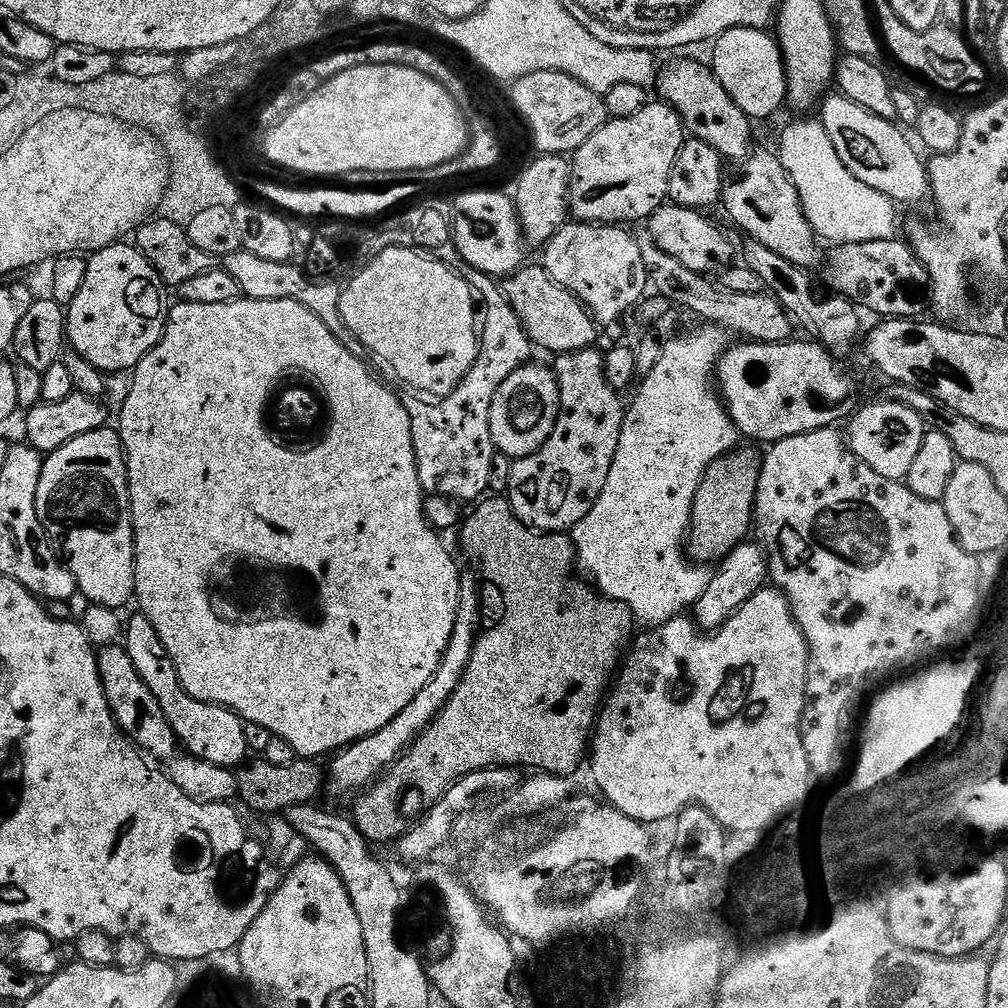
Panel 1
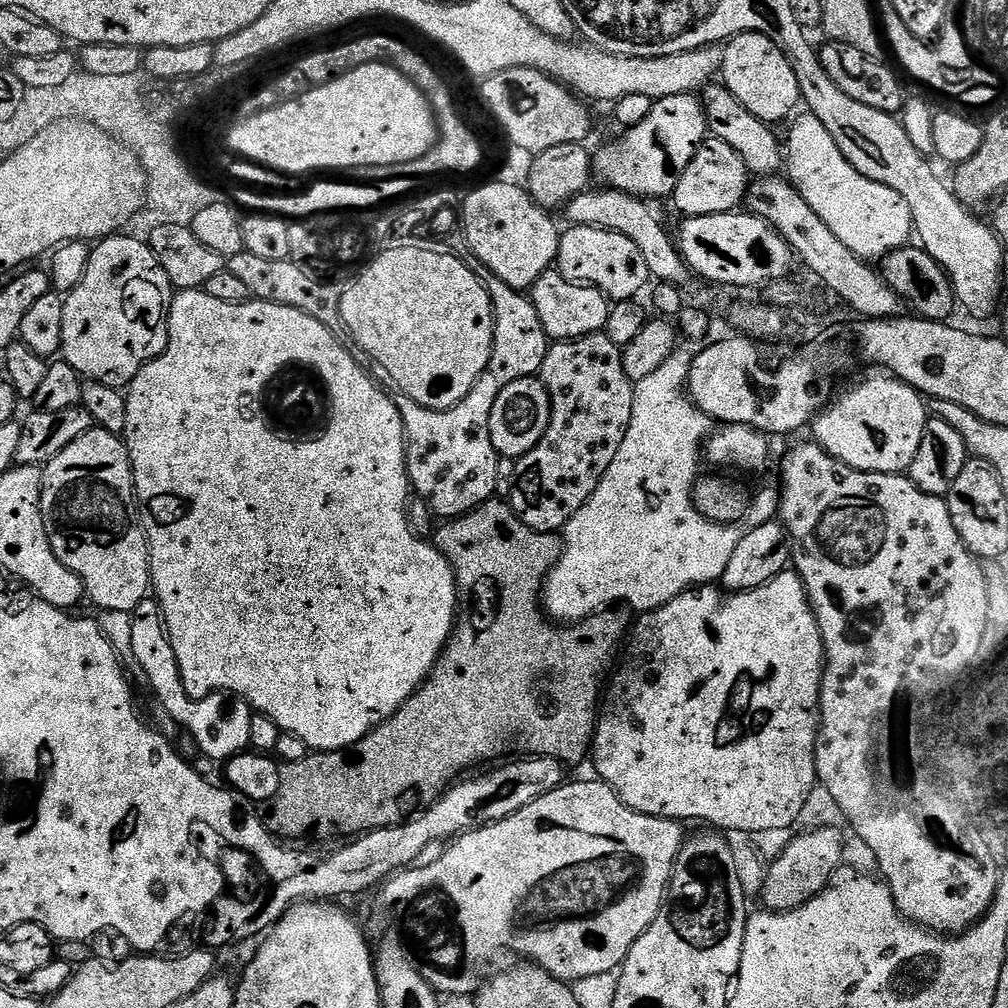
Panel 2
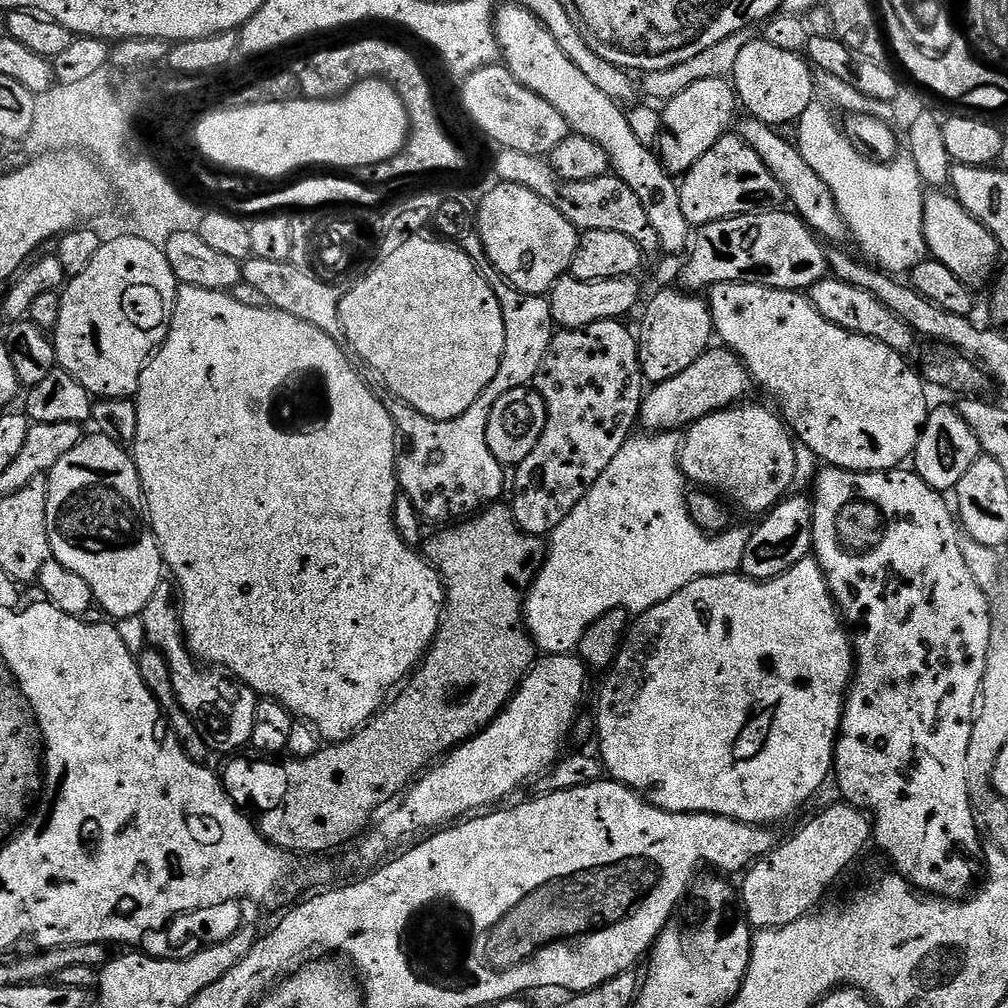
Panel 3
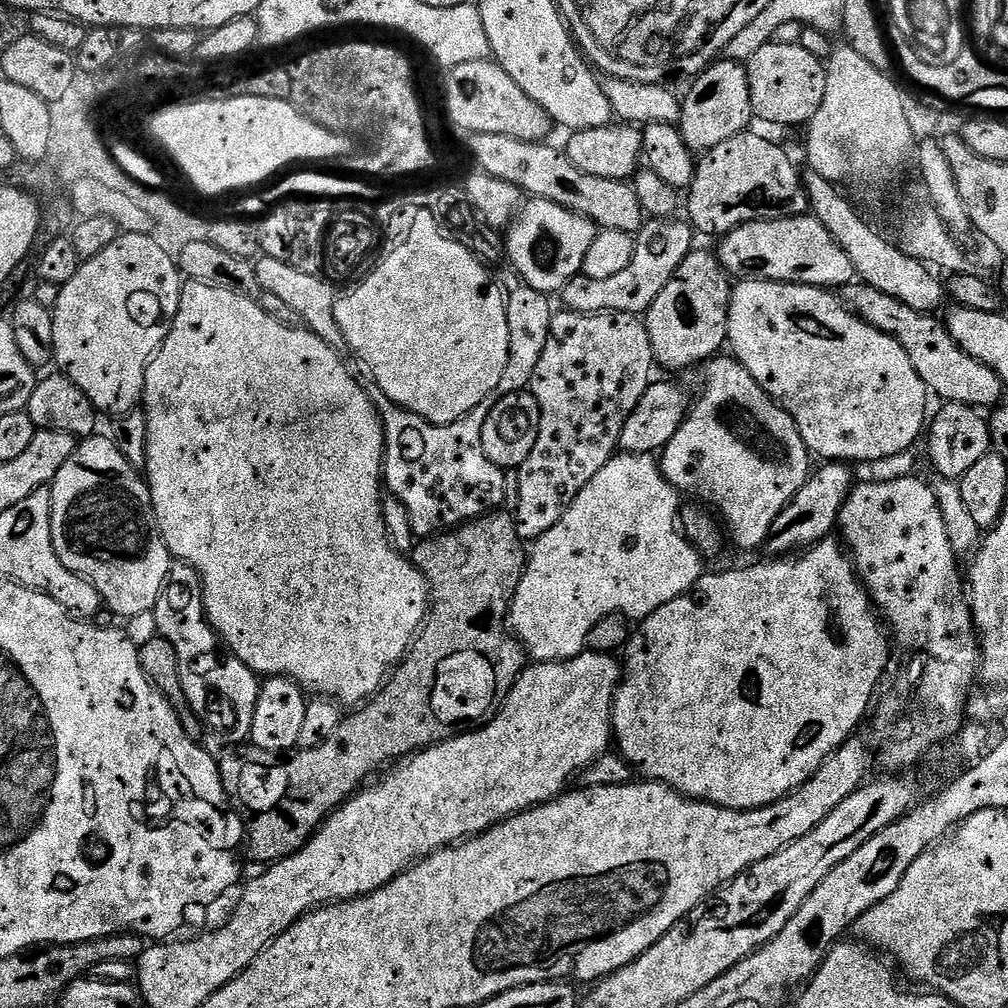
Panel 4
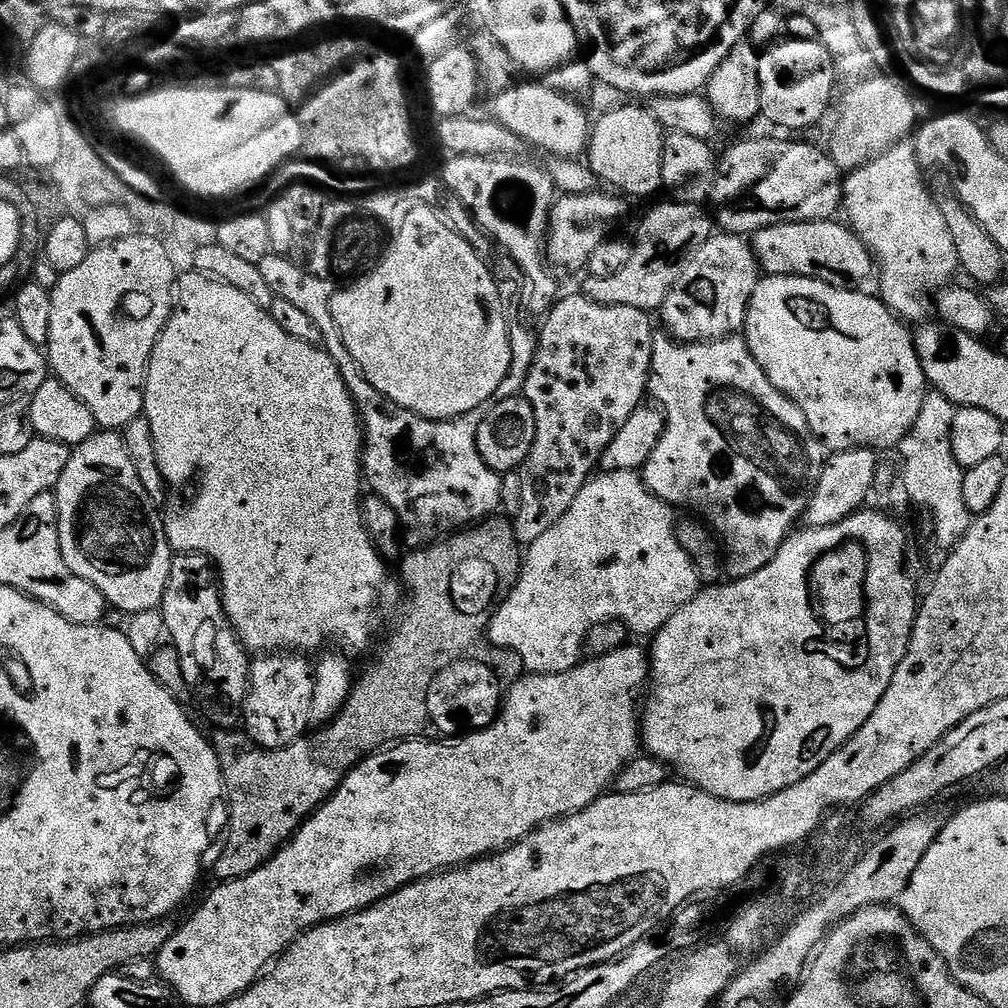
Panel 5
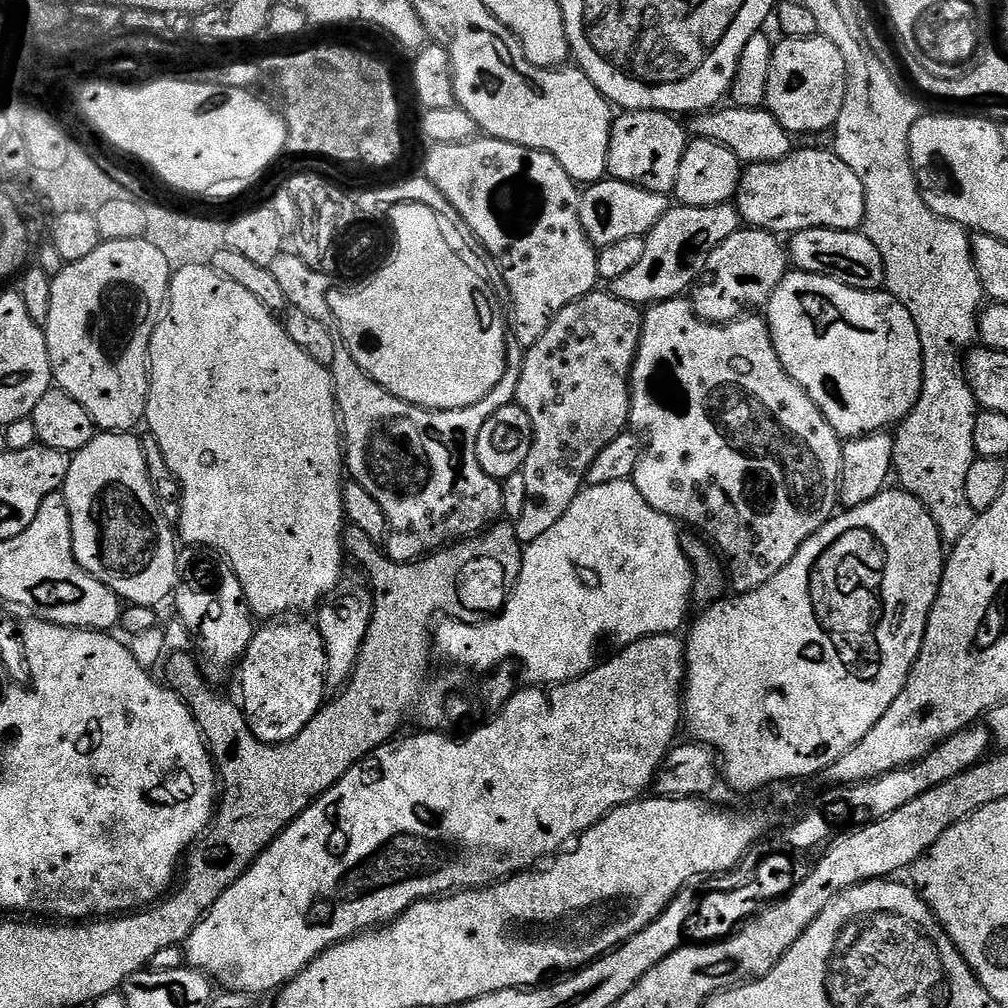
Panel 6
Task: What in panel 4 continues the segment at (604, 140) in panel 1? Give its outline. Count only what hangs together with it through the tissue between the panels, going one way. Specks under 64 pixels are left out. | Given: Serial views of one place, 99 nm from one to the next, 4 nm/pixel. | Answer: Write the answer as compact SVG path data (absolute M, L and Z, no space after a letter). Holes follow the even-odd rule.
M727 58L717 59L691 81L692 89L683 93L678 125L686 146L694 154L709 152L718 142L734 138L753 123L748 70L743 63Z

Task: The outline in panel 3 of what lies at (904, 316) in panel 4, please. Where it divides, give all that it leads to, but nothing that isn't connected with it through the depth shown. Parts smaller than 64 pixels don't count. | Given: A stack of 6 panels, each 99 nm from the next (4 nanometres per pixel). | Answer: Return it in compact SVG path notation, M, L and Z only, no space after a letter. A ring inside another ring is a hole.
M829 274L814 282L814 286L806 290L806 295L818 310L818 314L826 318L826 322L834 326L842 326L842 330L850 330L866 338L874 338L890 346L890 350L901 354L909 354L908 352L916 348L918 337L912 327L902 318L898 318L898 314L894 314L890 306L886 306L877 296L870 294L870 290L862 290L862 286L842 282L835 274Z

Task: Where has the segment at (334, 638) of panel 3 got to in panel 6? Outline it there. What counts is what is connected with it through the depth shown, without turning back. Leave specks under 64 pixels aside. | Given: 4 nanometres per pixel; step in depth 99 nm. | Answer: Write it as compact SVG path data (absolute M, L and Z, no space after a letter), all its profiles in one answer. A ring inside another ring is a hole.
M208 264L186 266L185 268L177 268L172 273L172 282L168 285L168 302L160 317L159 324L156 325L152 341L148 347L148 410L146 413L146 428L148 424L148 432L150 436L157 440L158 447L162 450L162 455L166 458L166 466L170 468L176 481L180 486L182 493L180 497L180 518L178 521L178 536L185 545L203 546L205 549L211 550L224 557L232 569L236 571L238 582L242 582L244 587L244 601L247 602L253 617L268 616L264 618L284 618L289 614L304 614L307 608L315 609L317 605L323 601L324 597L340 583L344 568L344 560L346 561L346 553L344 551L344 530L346 521L344 518L344 503L342 502L342 494L344 493L344 483L346 480L346 465L344 463L344 445L342 443L342 433L340 431L340 418L336 415L336 399L334 398L334 390L332 389L332 373L329 369L318 366L318 362L314 362L314 358L310 358L310 354L306 354L306 350L298 346L293 338L287 334L283 323L273 313L266 310L266 306L262 306L262 302L258 302L258 298L254 298L254 294L249 294L245 288L238 286L238 282L230 282L230 278L222 278Z

